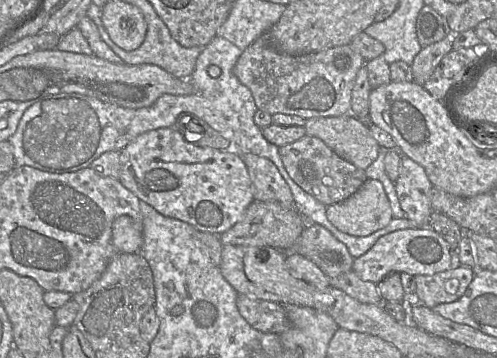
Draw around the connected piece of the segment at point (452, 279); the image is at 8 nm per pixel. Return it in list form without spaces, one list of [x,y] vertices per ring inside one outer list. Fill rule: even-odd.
[[[461,266],[432,275],[416,275],[414,282],[421,304],[432,309],[462,297],[473,277],[473,267]]]

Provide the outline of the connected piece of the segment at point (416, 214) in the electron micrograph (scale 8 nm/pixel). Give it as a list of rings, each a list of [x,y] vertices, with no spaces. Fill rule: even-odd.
[[[406,155],[401,157],[400,173],[394,182],[395,190],[406,218],[417,227],[428,226],[433,212],[432,183],[425,169]]]

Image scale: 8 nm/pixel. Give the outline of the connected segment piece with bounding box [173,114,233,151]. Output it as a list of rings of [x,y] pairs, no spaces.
[[[181,114],[173,128],[180,132],[187,142],[196,146],[223,151],[233,148],[229,140],[194,115]]]

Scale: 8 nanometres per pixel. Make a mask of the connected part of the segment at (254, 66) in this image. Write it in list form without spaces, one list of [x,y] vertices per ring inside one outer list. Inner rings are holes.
[[[260,36],[242,52],[233,72],[238,80],[251,91],[259,110],[271,116],[274,114],[297,115],[308,120],[314,117],[349,114],[356,76],[365,63],[366,60],[353,51],[350,44],[303,55],[288,55],[274,49],[265,42],[264,36]]]

